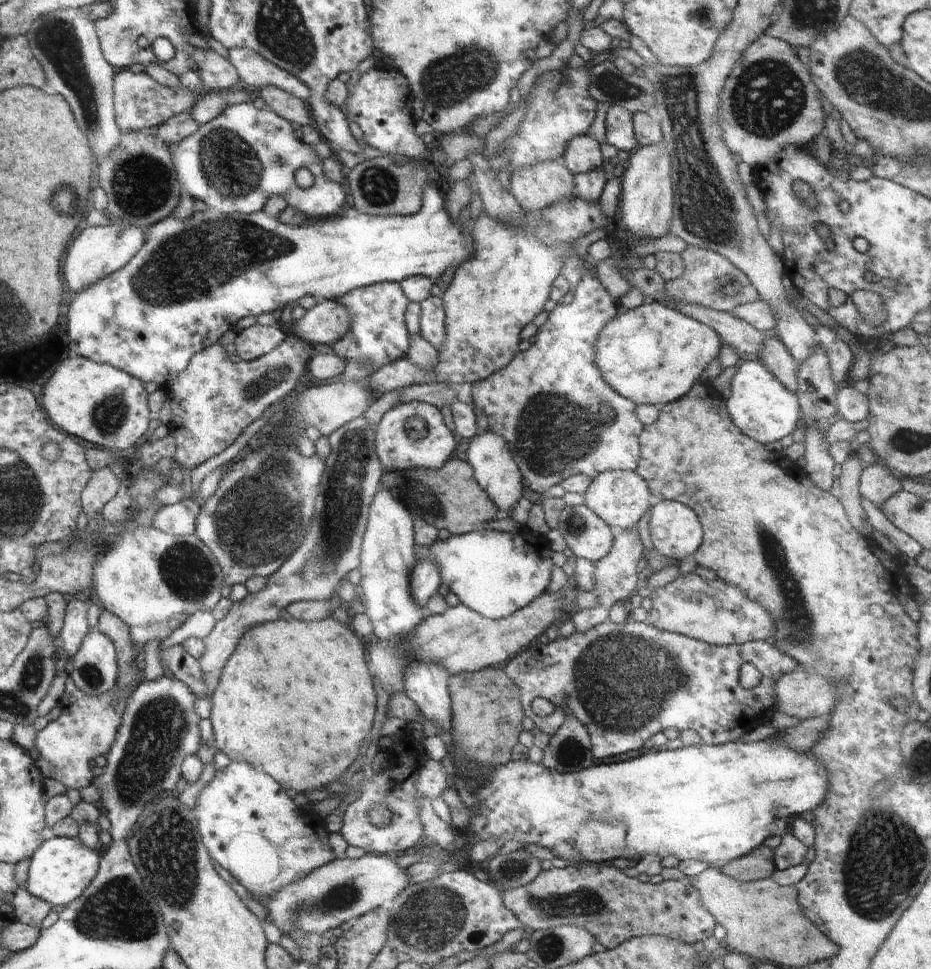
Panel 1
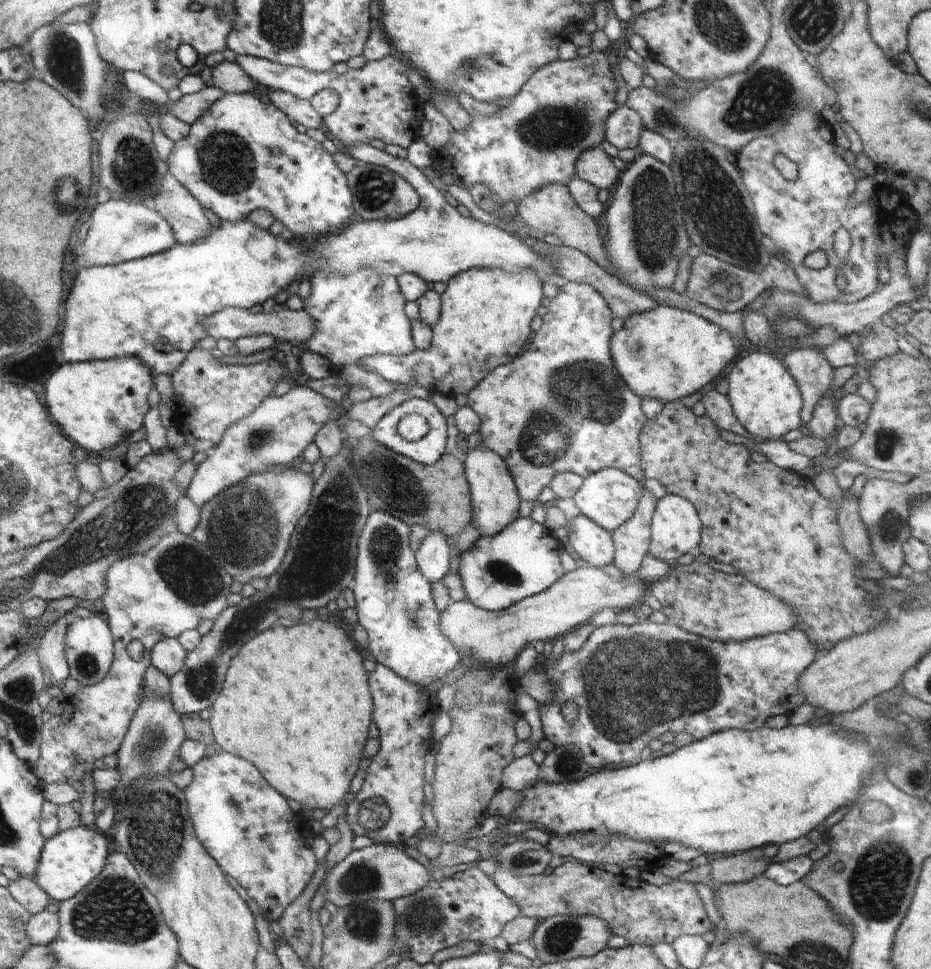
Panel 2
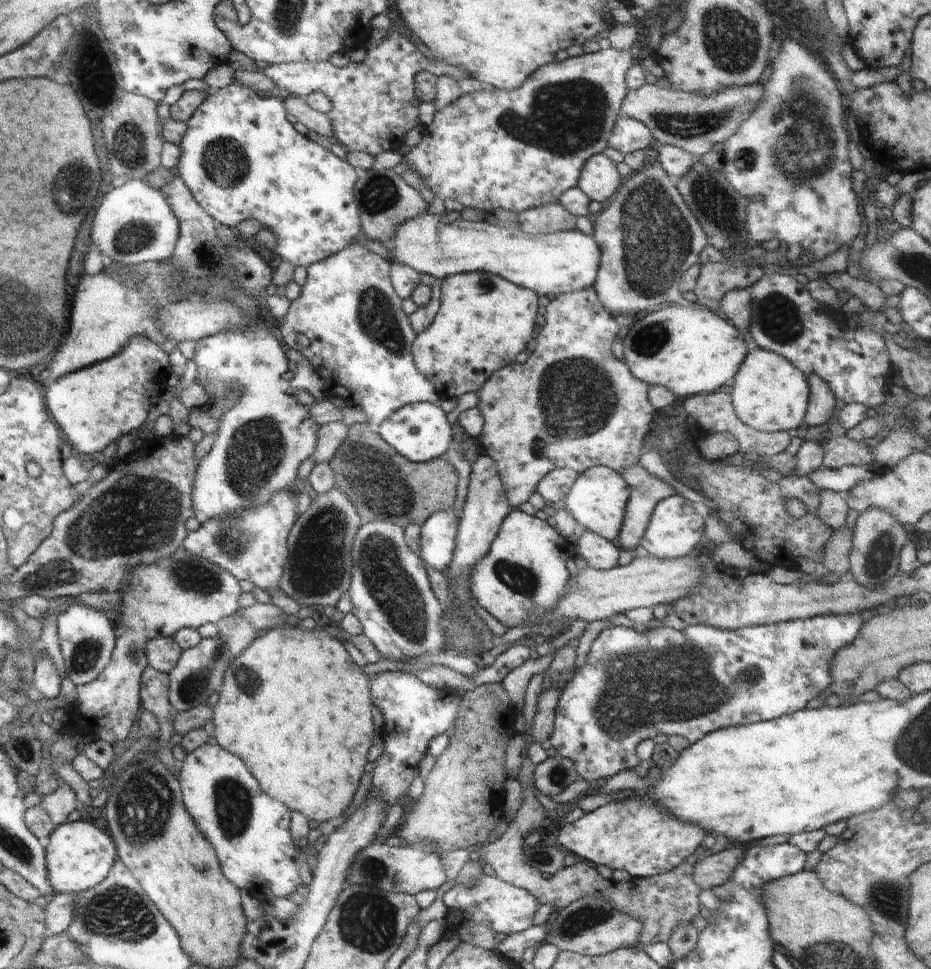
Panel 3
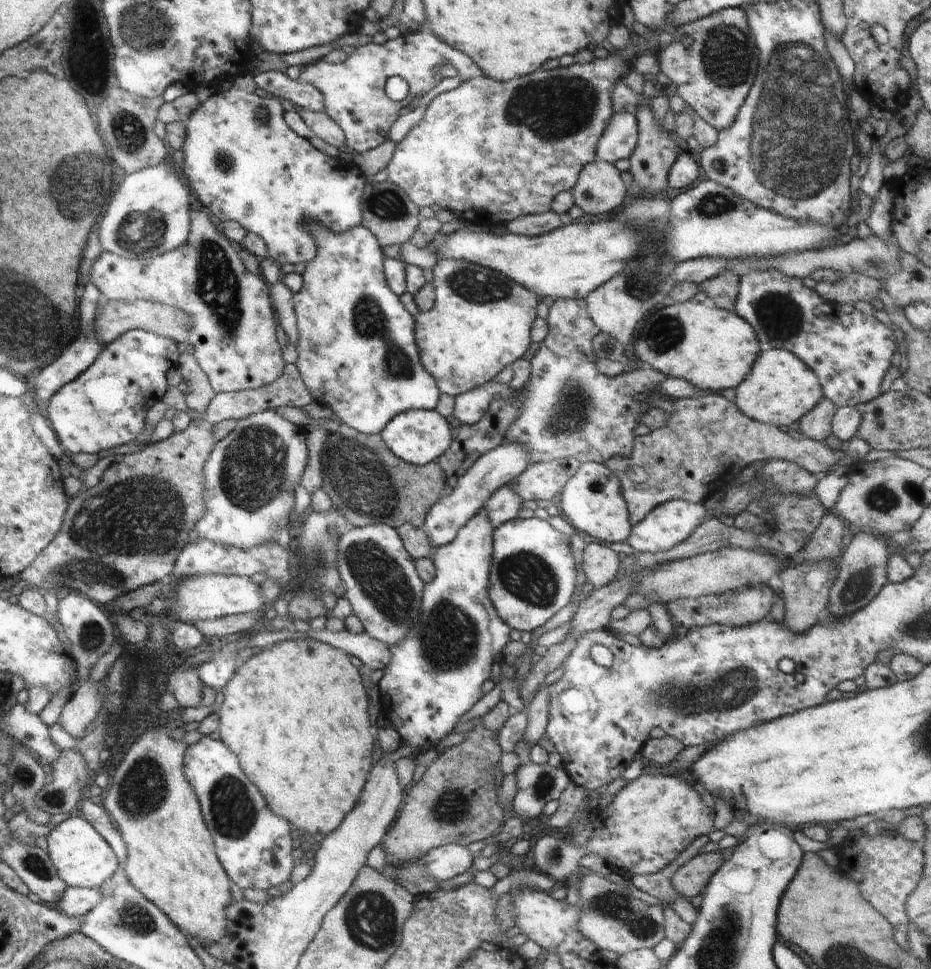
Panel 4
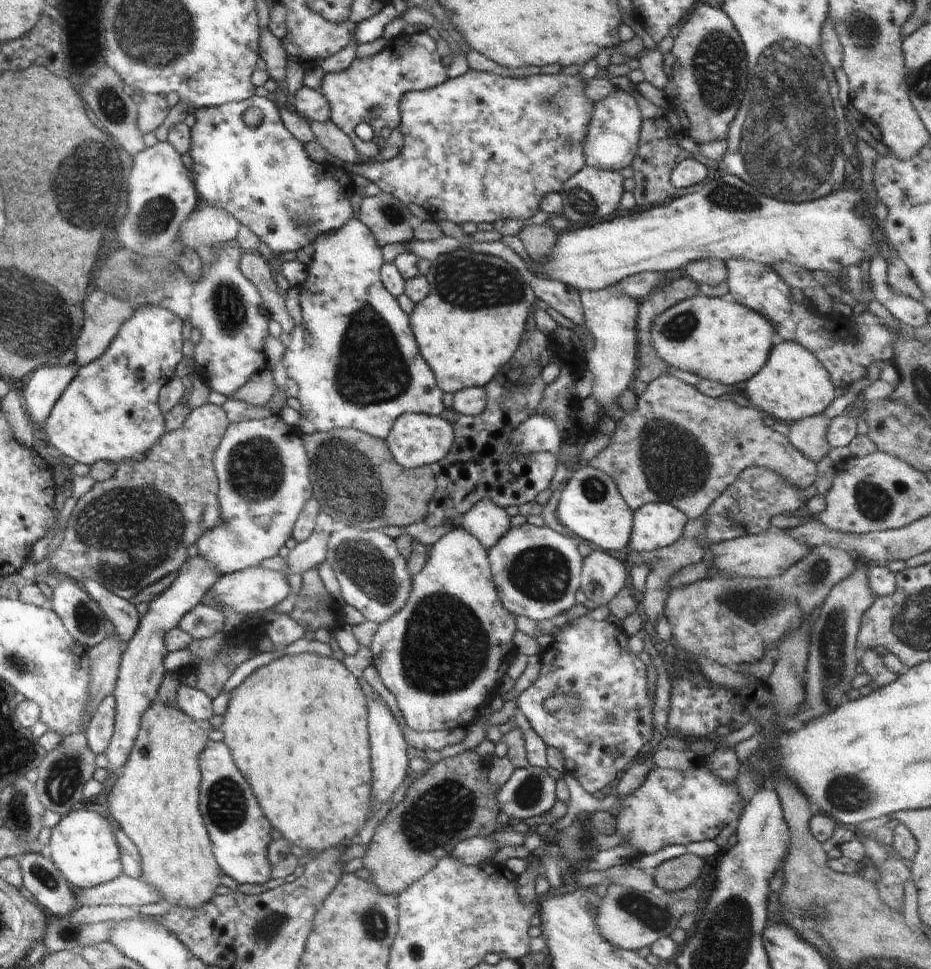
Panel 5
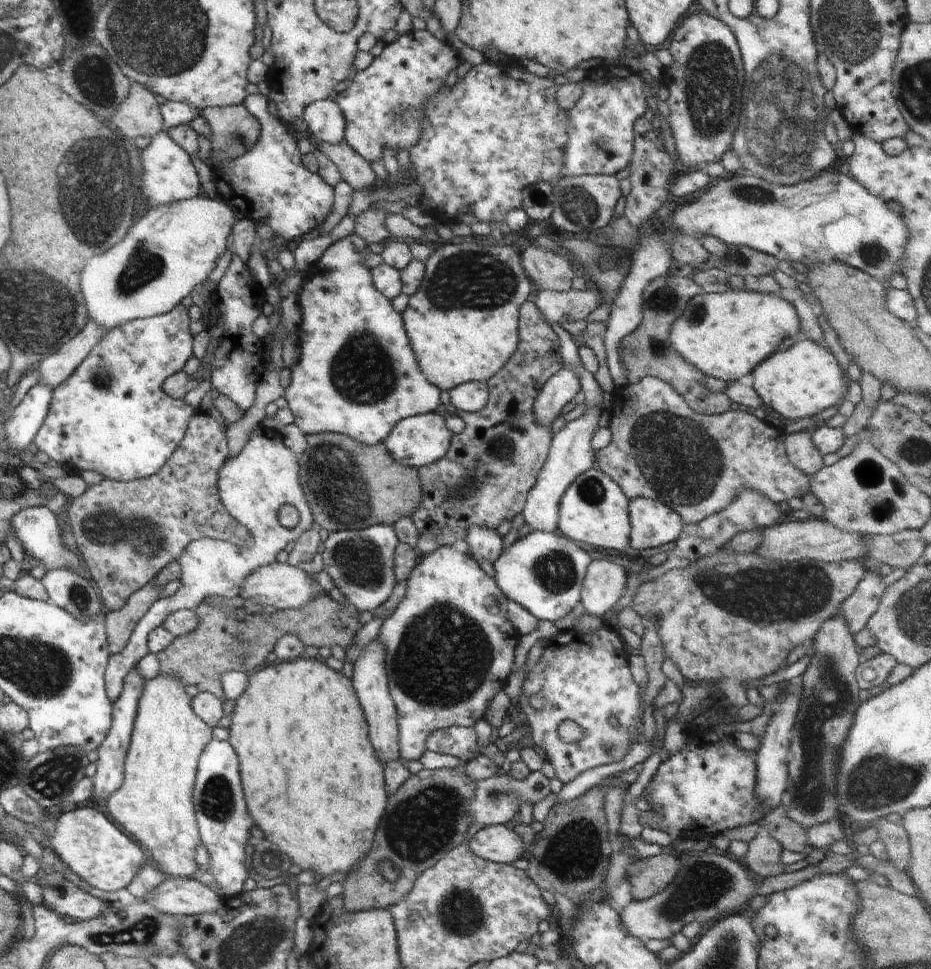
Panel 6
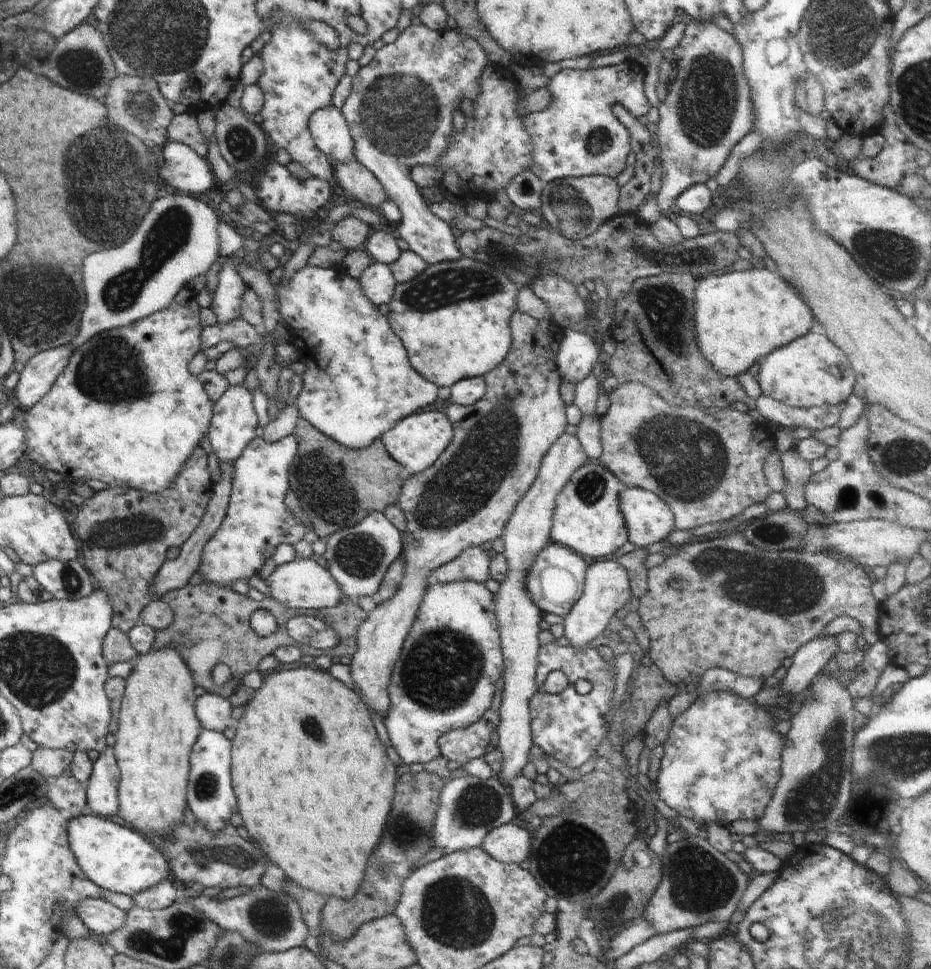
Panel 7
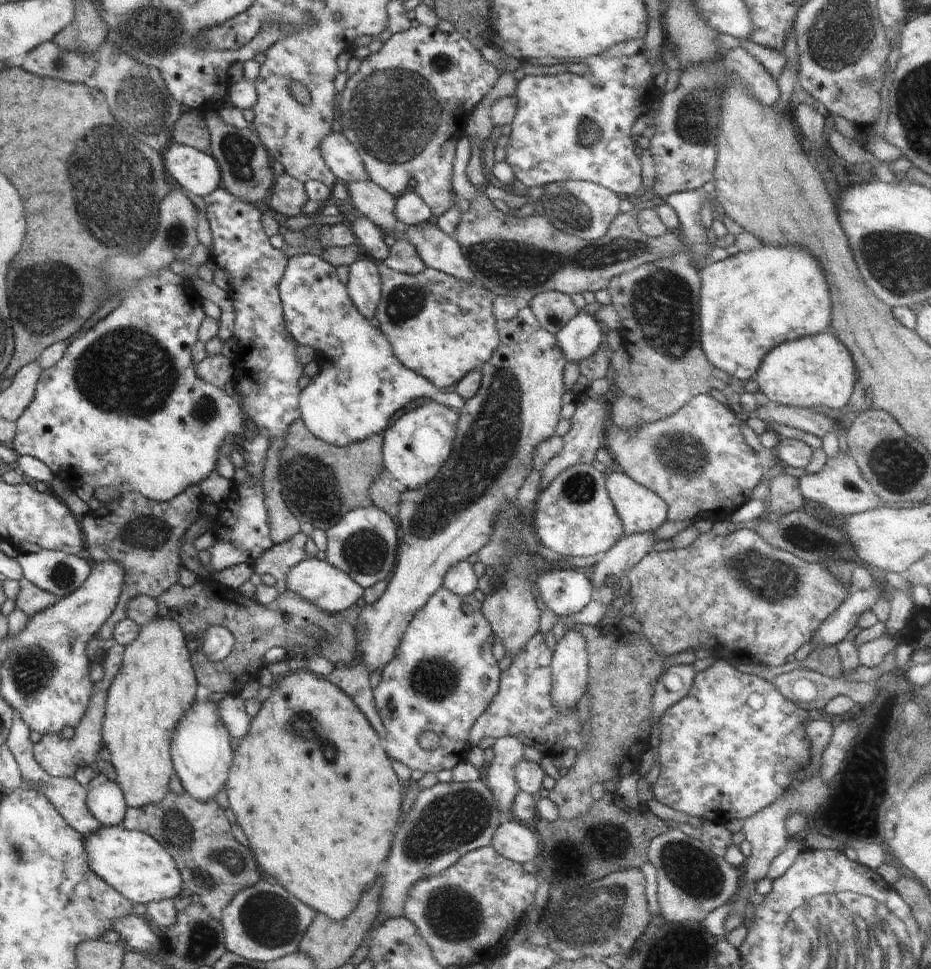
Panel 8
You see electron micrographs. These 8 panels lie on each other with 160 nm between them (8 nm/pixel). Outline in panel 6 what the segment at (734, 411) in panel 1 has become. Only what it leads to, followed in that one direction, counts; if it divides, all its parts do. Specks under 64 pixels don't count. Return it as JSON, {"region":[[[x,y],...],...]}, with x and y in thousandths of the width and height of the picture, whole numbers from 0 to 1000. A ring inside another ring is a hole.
{"region":[[[864,350],[844,361],[828,365],[811,378],[807,387],[808,400],[816,409],[818,417],[849,433],[876,429],[907,413],[905,409],[911,405],[911,396],[898,369],[883,357],[868,351],[864,353]]]}

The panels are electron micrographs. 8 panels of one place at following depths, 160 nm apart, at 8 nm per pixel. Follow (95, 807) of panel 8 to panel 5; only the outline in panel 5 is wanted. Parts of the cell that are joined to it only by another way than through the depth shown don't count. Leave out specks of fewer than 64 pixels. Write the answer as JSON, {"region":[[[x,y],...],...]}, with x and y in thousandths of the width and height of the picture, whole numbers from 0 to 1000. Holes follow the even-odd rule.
{"region":[[[215,571],[202,576],[200,582],[188,594],[188,600],[165,619],[160,621],[159,631],[151,635],[149,647],[144,656],[135,664],[130,675],[126,703],[121,714],[124,720],[124,750],[118,763],[114,780],[118,803],[122,803],[137,782],[144,770],[154,737],[169,723],[170,710],[179,689],[177,679],[182,671],[176,665],[178,652],[191,647],[193,639],[216,623],[217,617],[235,600],[237,590],[233,584]]]}

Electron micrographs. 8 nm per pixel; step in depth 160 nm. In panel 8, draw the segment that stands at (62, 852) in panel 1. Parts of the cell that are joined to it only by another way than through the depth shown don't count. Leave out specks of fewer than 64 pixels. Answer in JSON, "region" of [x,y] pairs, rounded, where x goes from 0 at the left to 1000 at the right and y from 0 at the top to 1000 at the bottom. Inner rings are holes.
{"region":[[[130,851],[106,852],[102,860],[91,865],[93,889],[119,915],[142,931],[168,931],[187,928],[197,923],[198,914],[191,892],[184,880],[163,862],[143,858]]]}

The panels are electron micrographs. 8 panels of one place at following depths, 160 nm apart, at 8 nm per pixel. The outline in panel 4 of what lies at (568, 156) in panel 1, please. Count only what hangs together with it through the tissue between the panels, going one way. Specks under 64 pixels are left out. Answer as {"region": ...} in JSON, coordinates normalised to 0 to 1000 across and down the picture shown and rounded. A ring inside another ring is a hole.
{"region":[[[636,166],[623,176],[613,199],[629,221],[655,221],[673,207],[673,193],[666,176],[651,166]]]}

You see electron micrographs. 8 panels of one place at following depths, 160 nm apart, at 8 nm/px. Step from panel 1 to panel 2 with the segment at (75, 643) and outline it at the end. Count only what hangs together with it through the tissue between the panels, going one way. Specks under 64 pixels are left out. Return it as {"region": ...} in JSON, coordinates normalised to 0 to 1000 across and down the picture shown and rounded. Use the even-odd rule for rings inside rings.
{"region":[[[71,633],[59,640],[55,645],[49,645],[49,652],[43,659],[40,674],[46,685],[48,696],[54,702],[54,707],[63,708],[74,699],[74,685],[70,669],[72,650],[77,640],[82,637]]]}

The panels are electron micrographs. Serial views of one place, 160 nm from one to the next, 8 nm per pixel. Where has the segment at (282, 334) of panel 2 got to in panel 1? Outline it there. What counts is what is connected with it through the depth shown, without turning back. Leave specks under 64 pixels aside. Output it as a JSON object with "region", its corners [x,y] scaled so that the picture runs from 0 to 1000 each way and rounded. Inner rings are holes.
{"region":[[[345,309],[339,316],[329,320],[322,330],[314,332],[309,345],[316,345],[334,356],[356,357],[376,342],[376,332],[374,320],[361,309]]]}

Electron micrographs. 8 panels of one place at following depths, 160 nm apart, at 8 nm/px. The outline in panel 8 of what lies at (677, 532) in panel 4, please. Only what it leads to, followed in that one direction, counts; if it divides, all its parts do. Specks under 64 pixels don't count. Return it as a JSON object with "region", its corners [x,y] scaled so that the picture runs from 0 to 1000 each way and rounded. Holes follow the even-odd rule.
{"region":[[[658,483],[652,487],[651,504],[663,531],[669,541],[670,552],[704,550],[716,537],[718,522],[704,508],[679,495],[668,485]]]}

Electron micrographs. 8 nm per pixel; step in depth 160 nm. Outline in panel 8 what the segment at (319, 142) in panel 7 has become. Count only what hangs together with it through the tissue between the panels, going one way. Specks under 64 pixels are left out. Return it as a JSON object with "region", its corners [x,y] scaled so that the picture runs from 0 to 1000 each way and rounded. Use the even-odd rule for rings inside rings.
{"region":[[[354,135],[343,152],[348,167],[361,181],[364,195],[393,184],[392,171],[382,152],[366,136]]]}

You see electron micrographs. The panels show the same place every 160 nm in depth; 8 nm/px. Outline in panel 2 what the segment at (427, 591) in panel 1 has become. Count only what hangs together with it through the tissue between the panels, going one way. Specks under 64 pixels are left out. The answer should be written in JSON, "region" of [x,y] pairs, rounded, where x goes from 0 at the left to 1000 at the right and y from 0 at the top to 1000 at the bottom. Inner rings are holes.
{"region":[[[462,548],[446,570],[449,586],[462,603],[475,600],[483,588],[484,566],[477,555],[476,550]]]}

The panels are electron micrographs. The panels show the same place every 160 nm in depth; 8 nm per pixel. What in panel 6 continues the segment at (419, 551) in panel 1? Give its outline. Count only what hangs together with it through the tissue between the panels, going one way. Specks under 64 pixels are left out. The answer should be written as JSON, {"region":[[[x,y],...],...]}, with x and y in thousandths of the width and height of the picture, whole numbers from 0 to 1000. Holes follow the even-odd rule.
{"region":[[[573,547],[537,571],[530,580],[530,598],[547,620],[557,623],[578,640],[596,641],[610,634],[624,620],[625,602],[634,579],[634,573],[613,555],[594,549]],[[586,570],[604,572],[599,574],[599,580],[610,582],[610,592],[602,588],[597,596],[597,584],[591,584],[591,580],[586,580]],[[580,592],[583,601],[580,601]]]}

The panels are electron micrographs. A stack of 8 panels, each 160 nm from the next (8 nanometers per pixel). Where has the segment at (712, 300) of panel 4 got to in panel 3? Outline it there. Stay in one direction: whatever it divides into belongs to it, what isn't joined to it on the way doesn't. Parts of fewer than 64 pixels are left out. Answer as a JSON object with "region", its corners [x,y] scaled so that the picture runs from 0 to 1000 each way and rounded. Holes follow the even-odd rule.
{"region":[[[801,298],[784,300],[773,314],[772,323],[785,335],[801,345],[807,333],[807,305]]]}

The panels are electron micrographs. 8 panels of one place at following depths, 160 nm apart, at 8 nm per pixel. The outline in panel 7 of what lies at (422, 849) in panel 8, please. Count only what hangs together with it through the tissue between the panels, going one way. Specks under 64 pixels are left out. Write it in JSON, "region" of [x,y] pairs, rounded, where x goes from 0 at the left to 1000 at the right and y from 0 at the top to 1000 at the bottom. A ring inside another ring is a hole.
{"region":[[[498,800],[483,803],[473,816],[472,835],[465,851],[465,875],[478,875],[478,881],[494,876],[516,874],[520,864],[533,853],[557,843],[549,825],[548,812],[534,802],[519,804]]]}

